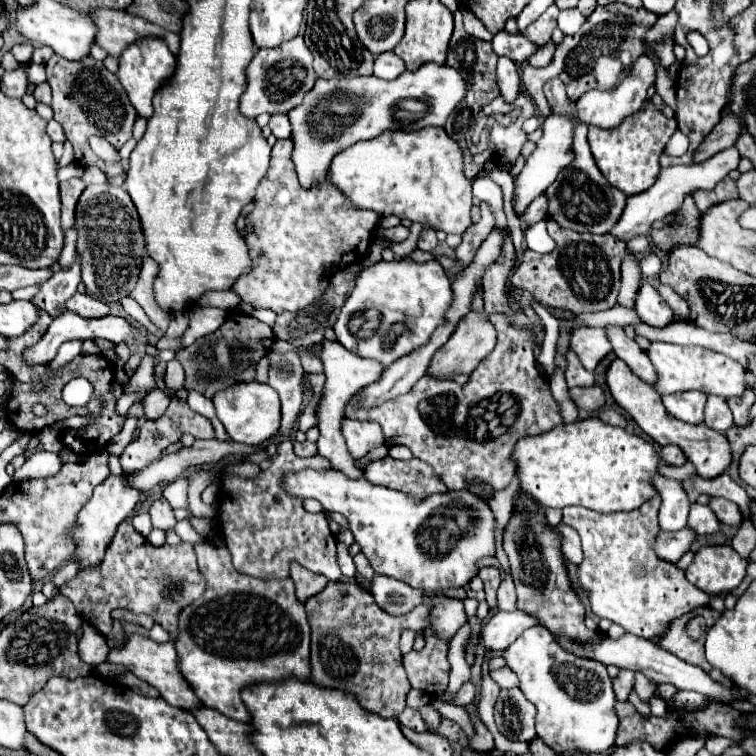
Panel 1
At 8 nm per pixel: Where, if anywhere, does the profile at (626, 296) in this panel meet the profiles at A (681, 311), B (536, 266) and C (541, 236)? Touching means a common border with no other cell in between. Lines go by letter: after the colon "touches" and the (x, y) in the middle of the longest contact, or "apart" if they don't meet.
A: apart
B: touches (620, 276)
C: apart

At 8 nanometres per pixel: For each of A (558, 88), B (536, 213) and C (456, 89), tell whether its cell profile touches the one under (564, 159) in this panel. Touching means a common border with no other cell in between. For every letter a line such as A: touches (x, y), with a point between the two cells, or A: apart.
A: touches (562, 115)
B: touches (530, 203)
C: apart

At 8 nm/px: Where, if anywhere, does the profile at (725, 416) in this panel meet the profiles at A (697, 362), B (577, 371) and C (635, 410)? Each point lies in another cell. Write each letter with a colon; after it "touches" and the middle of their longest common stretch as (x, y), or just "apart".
A: touches (717, 395)
B: apart
C: touches (713, 428)

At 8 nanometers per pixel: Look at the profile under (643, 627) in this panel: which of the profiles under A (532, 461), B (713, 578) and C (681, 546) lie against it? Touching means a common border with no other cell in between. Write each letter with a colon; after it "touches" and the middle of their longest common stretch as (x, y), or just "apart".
A: touches (611, 512)
B: touches (695, 584)
C: touches (657, 554)

